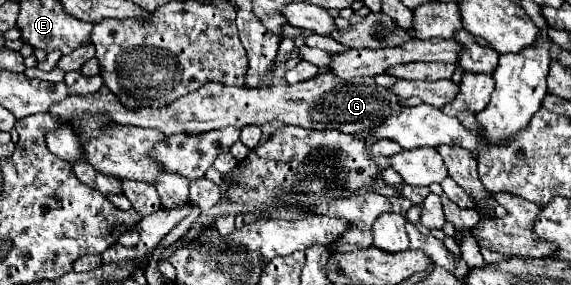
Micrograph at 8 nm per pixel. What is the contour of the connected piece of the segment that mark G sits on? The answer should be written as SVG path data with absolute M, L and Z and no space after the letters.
M321 70L311 80L299 82L299 84L273 84L269 88L235 88L225 86L217 82L207 82L199 90L177 98L169 106L139 106L137 110L129 110L117 102L117 96L103 86L95 94L79 96L69 94L63 102L57 102L53 110L49 110L51 118L69 122L75 116L81 116L85 112L91 112L95 116L107 116L115 124L129 124L129 126L141 126L141 128L155 128L161 130L165 136L187 132L187 134L199 134L209 130L219 130L225 126L243 128L247 124L263 126L267 122L283 122L293 124L309 130L341 130L345 134L355 136L367 136L367 132L373 128L373 124L379 124L385 114L399 110L399 100L395 94L391 94L387 88L379 88L377 84L367 84L361 80L341 80L329 70Z

